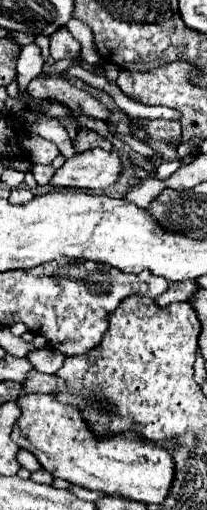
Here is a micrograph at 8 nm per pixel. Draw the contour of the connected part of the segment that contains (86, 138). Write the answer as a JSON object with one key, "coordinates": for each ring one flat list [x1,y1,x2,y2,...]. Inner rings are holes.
{"coordinates":[[82,129,76,135,76,141,74,141,74,149,76,151,88,151,88,149,94,149,96,147,110,151,112,144,106,138,98,135,96,131,90,131,90,129]]}

